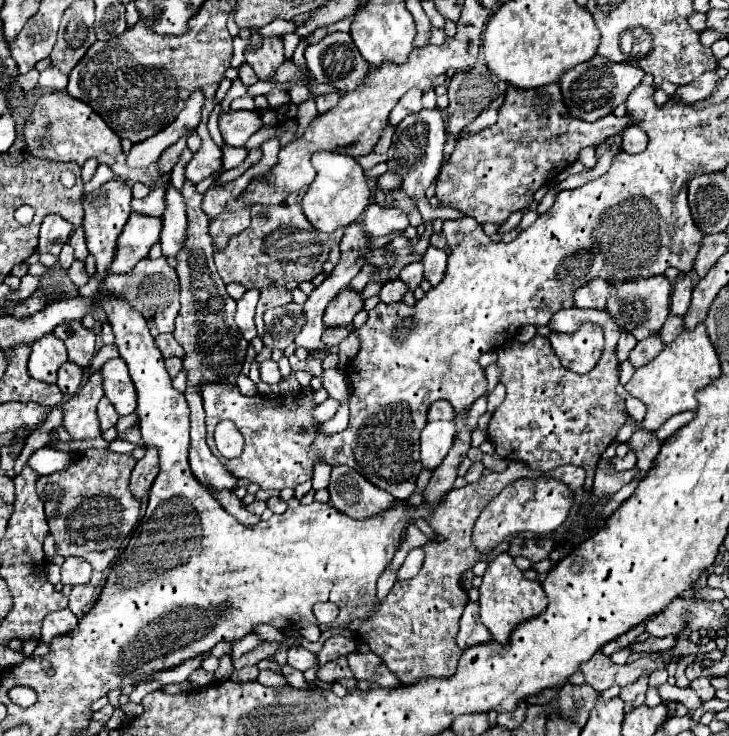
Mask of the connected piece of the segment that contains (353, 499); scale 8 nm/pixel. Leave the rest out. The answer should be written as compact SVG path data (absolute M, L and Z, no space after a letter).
M348 465L332 469L328 491L330 505L354 519L368 519L370 515L376 515L376 511L390 509L396 501L390 493L374 487Z

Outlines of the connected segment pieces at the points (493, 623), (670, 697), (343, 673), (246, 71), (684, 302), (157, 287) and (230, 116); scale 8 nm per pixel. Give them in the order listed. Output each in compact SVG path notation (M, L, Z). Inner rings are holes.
M500 553L494 561L488 563L488 569L482 575L482 585L480 585L480 619L492 633L492 639L506 643L510 631L518 623L542 613L546 605L548 601L542 585L538 581L526 579L508 553Z
M664 683L664 685L658 687L658 693L660 693L662 701L676 701L676 703L686 705L688 709L698 709L702 705L702 701L698 699L698 695L690 687L688 689L680 689L676 685ZM668 687L670 687L670 693L668 693Z
M340 657L340 659L334 659L326 665L322 665L318 669L318 679L320 681L326 681L326 683L334 683L336 679L342 679L342 677L352 677L352 671L346 663L346 657Z
M248 63L240 65L240 69L238 69L238 77L240 77L240 81L242 81L244 85L254 85L254 83L258 81L258 77L256 77L254 69L252 69Z
M680 273L678 279L676 279L676 283L674 283L670 313L674 313L674 315L684 315L684 311L690 307L692 289L694 289L692 273Z
M144 257L144 259L140 259L136 263L136 267L130 273L108 275L106 277L106 289L118 291L118 295L126 295L126 299L130 299L130 305L146 317L148 329L152 331L154 337L174 331L174 319L176 319L178 311L180 311L178 275L168 265L166 257L160 257L160 259Z
M228 111L220 117L220 133L230 147L244 147L260 127L262 119L256 111Z

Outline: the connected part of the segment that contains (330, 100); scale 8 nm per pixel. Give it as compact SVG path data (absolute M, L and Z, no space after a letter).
M334 91L334 93L328 93L328 95L318 95L314 101L316 101L316 107L318 107L318 113L322 115L322 113L330 111L340 101L340 93Z

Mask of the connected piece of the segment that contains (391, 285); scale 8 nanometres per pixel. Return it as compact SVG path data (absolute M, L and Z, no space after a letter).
M394 279L394 281L388 281L382 285L382 291L378 293L378 297L384 303L392 303L392 301L400 301L406 291L408 291L408 287L400 279Z

